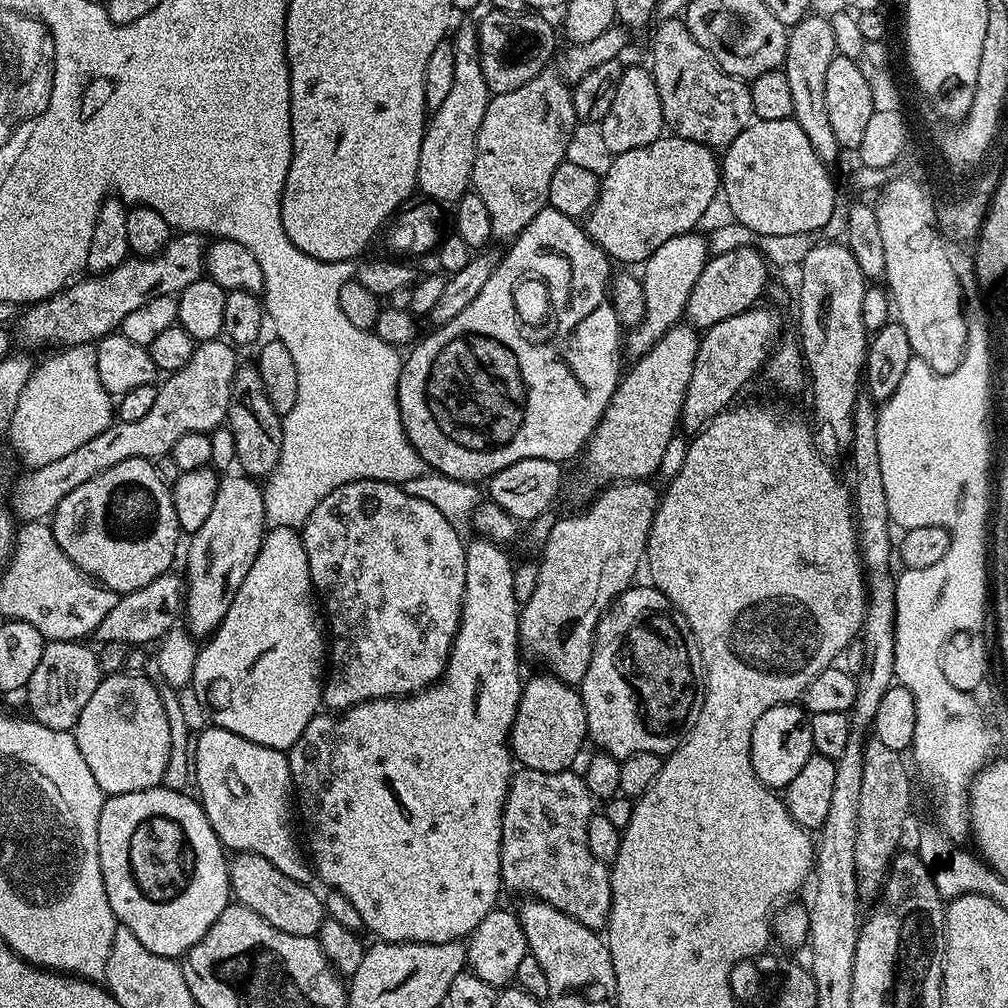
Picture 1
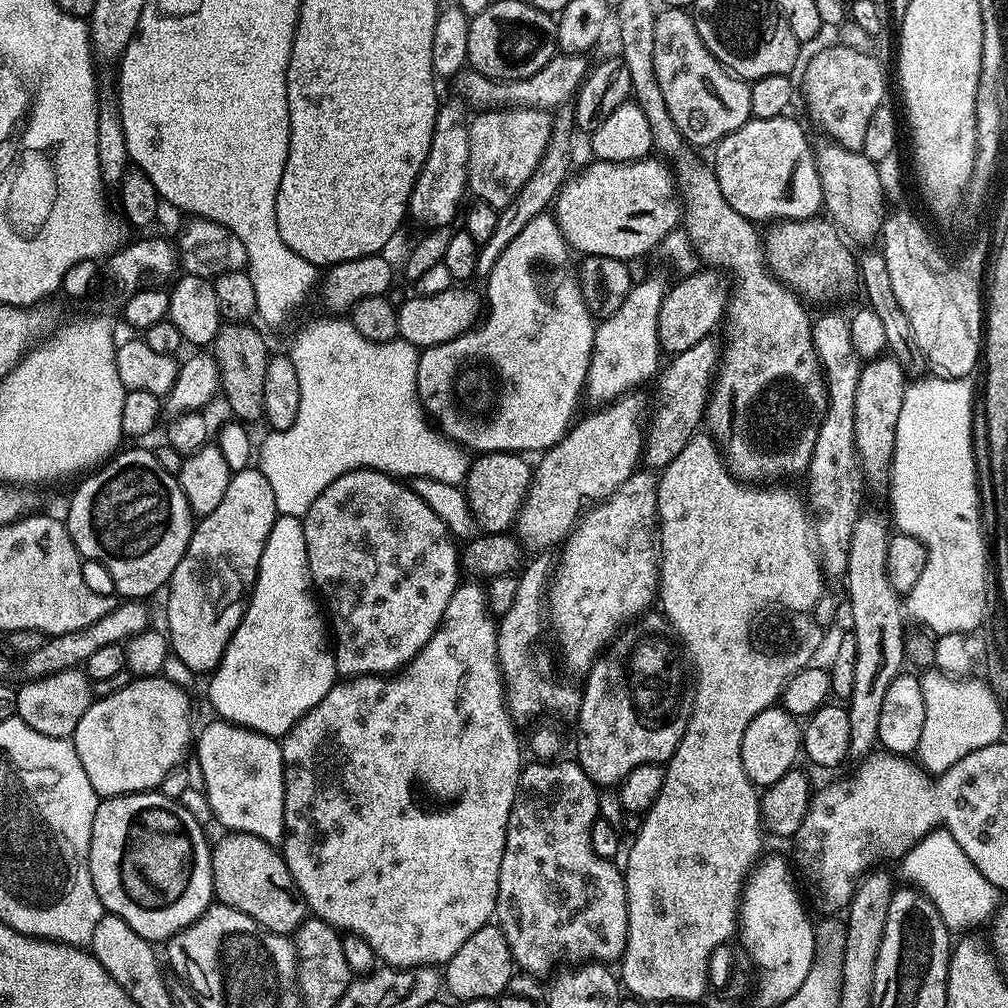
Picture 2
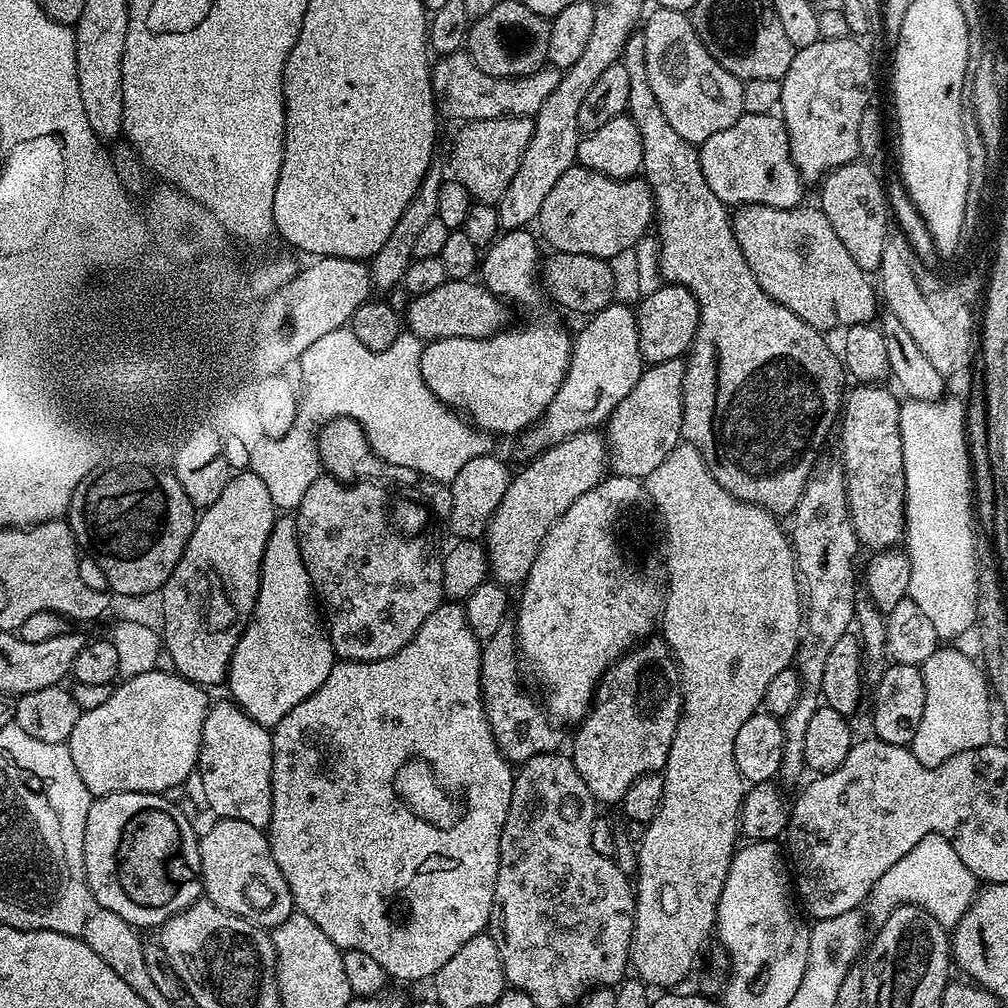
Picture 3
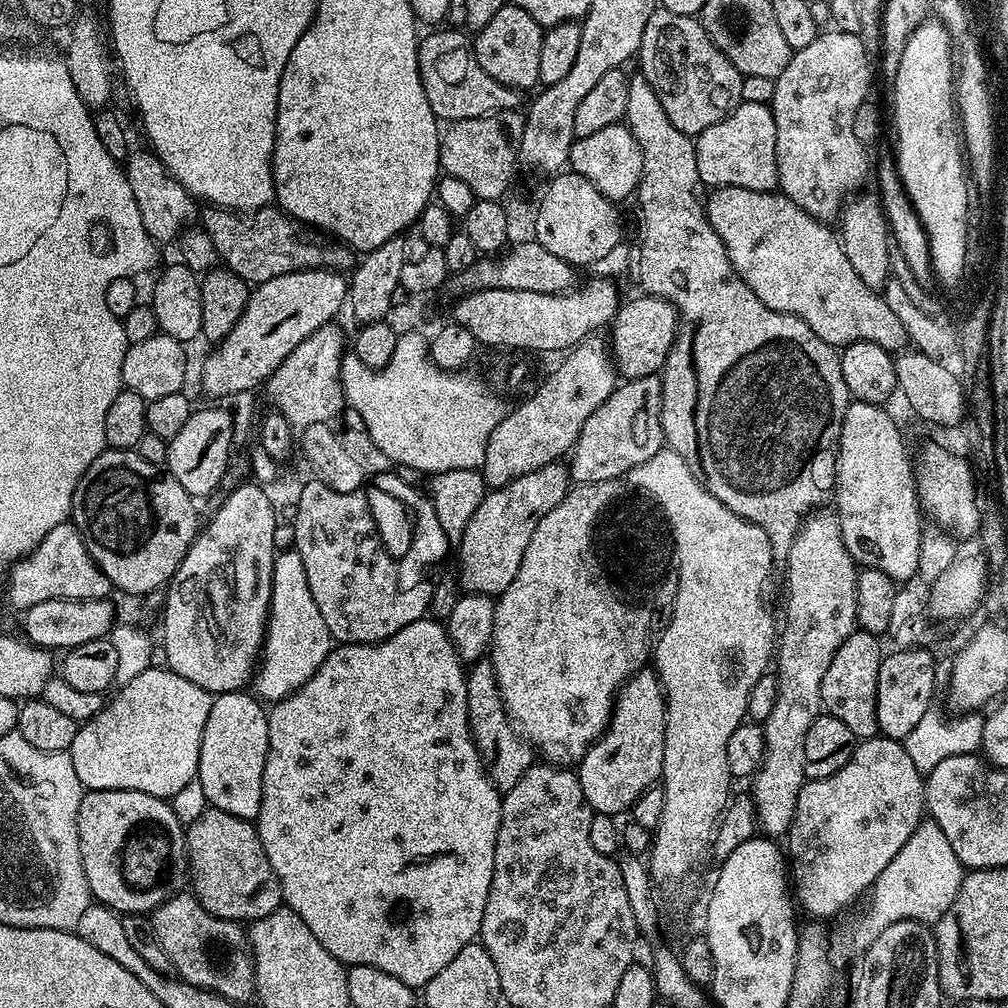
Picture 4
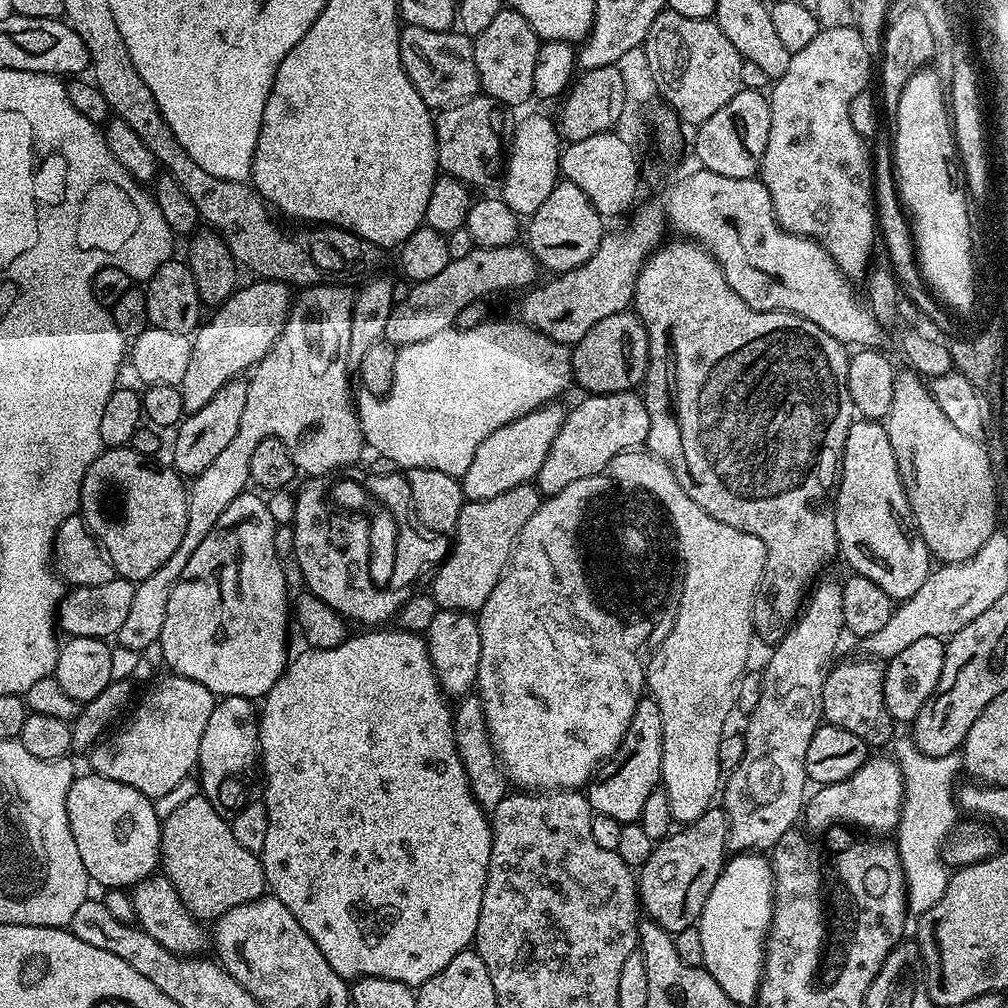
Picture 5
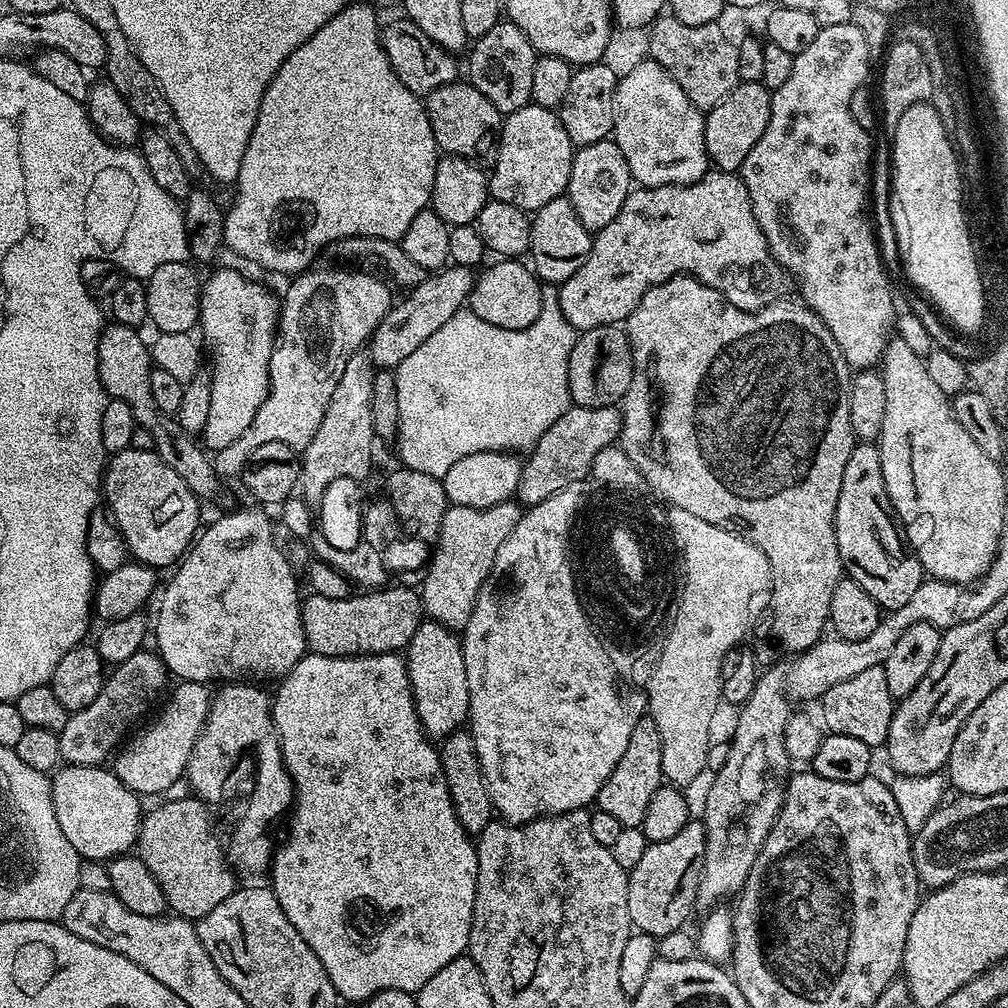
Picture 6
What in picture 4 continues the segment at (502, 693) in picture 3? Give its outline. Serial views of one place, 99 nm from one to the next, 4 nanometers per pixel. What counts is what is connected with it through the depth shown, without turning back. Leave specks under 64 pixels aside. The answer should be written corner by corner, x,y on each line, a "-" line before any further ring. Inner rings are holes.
491,659
477,660
467,669
466,675
468,678
466,704
468,706
468,721
472,727
472,737
477,750
480,751
480,757
484,759
484,767
488,770
488,777
497,790
503,794
514,786
518,786
518,778
522,778
526,774
526,770
532,768
534,748
527,739
518,735
513,721
504,709

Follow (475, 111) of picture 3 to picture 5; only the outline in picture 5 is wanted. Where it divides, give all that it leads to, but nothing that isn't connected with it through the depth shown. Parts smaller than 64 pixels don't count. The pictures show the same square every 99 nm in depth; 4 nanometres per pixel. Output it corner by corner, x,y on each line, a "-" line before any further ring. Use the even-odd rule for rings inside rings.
404,24
400,30
400,53
402,64
410,82
414,82
414,90
433,110
453,108
456,104
466,102
470,97
481,91
480,79
478,78
478,66
474,66
474,50
472,49
473,37
464,35
460,30
435,32
426,30
422,26

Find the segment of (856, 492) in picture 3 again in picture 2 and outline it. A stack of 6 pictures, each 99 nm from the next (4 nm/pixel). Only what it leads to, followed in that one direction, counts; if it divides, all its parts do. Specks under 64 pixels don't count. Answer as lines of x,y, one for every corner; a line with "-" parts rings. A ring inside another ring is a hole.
881,354
869,359
861,367
858,378
858,394
854,394
854,438
856,455
865,469
883,473
889,467
892,454
892,433
896,431
898,410
902,410
902,398
906,387
904,367
891,354

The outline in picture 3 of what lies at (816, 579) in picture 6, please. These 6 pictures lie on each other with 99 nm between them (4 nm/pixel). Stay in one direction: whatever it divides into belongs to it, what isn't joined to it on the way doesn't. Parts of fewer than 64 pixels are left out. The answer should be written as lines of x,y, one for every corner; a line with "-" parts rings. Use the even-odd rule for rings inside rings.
633,34
626,42
622,62
626,66
626,74
630,74
630,102
628,103
628,115
638,126
638,134
642,134
642,158
644,159
643,171
646,173
648,185
652,187
652,202
654,205
654,228
660,231
660,272
665,277
667,283
680,284
683,288
688,288
694,298
700,303
700,325
702,330
697,330
698,346
691,346
690,350
698,350
696,356
696,370
694,370
694,394
698,400
698,406
702,412
708,416
708,428
710,428
710,448
702,450
702,458
708,463
708,468
712,471
712,477
733,496
739,500
744,500
748,504
759,504
767,512
772,513
777,518
787,517
795,513
796,503
802,498
805,486
808,485
808,478
812,475
821,459
820,447
824,444
824,439
828,436
828,431
835,429
838,424
838,417
842,412
842,388
840,392
840,376
842,377
842,364
834,353
828,349
828,344
823,335
815,328
802,322
798,314
791,312
786,306
779,304
770,294
758,286
758,278
754,278
754,270
744,260
744,255
738,244
738,238
732,229
732,217
729,209
710,190
710,185
706,182
706,174
702,174
700,169
700,154
697,145
686,142
682,134
674,131
674,126
666,119
666,114
662,114
662,106
658,106
658,98
654,90
650,87
650,78
646,78
646,58
644,57
644,38
643,35

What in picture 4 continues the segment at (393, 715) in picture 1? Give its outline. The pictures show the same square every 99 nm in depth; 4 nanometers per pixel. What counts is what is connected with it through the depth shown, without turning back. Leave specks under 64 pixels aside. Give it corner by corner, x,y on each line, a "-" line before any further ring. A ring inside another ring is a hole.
425,618
410,622
410,626
402,626
402,630
398,630
398,634
377,644
340,644
333,647
314,675
298,691
290,693
285,700
275,701
268,712
268,753
266,754
266,766
262,770
262,802
260,803
260,813
256,816
254,823
262,846
266,850
266,858
270,858
270,866
274,866
274,874
278,874
280,879
280,889
284,895
283,903
290,910
294,910
294,914
298,914
298,918
302,918
302,922
306,922
306,926
310,926
310,934
314,934
314,938
318,938
318,942
322,942
322,946
326,946
326,950
330,950
330,954
334,954
334,958
338,958
341,964
345,966
353,964
378,966
378,970
386,970
386,974
394,974
394,978
398,978
398,982
406,982
406,986
410,986
414,990
423,989
424,985
430,982
430,978
434,978
434,974
440,973
443,968
450,966
450,962
454,962
454,954
458,954
458,950
462,950
462,946
473,943
479,937
482,914
486,910
486,898
490,894
490,882
494,878
494,850
498,842
498,830
502,818
502,806
500,805
502,794
488,777
484,759
480,757
480,751
477,750
472,737
472,727
468,721
466,704
467,690
466,664
456,652
452,640
448,636
447,627
439,620

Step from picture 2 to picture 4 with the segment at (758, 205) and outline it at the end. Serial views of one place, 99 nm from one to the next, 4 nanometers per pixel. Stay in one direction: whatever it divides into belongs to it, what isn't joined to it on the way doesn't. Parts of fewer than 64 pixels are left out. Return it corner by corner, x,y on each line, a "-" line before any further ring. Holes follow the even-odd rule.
741,102
722,122
706,126
694,143
701,185
712,184
713,189
742,186
759,192
771,192
777,187
780,175
776,161
776,127
769,105

